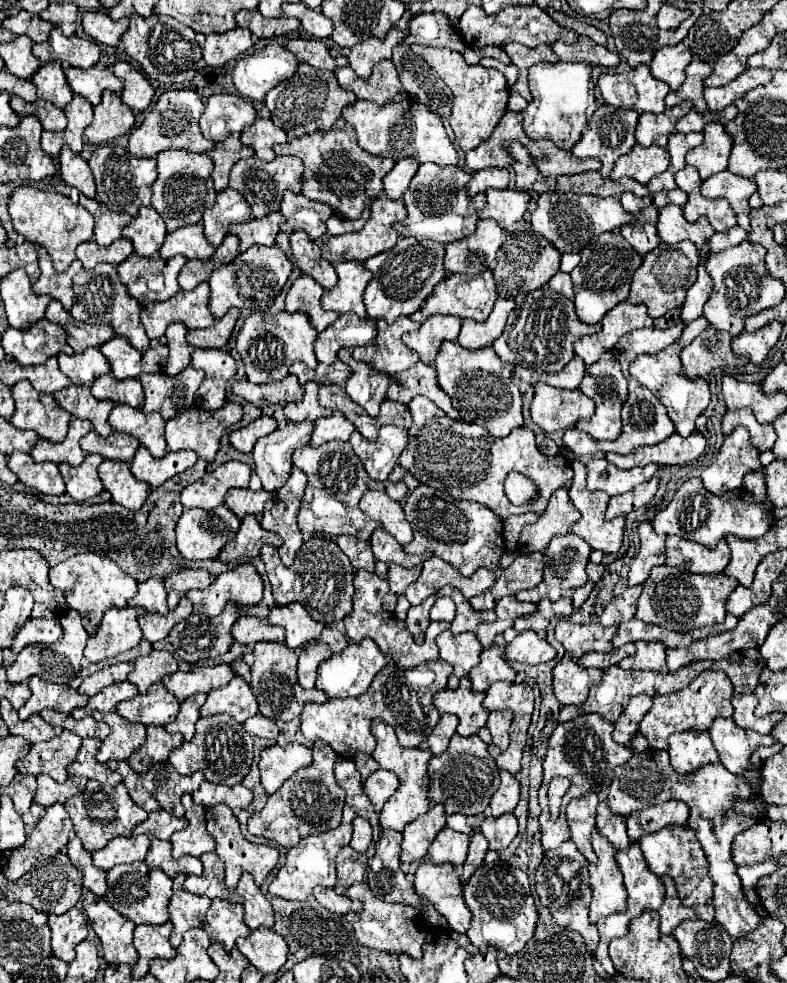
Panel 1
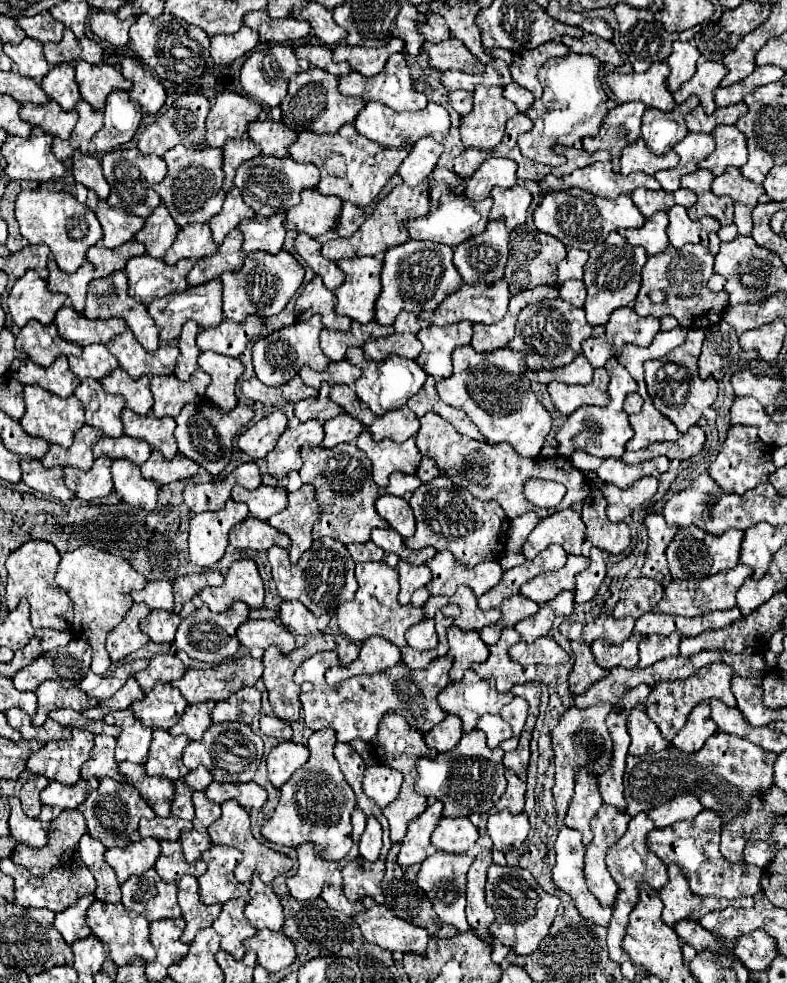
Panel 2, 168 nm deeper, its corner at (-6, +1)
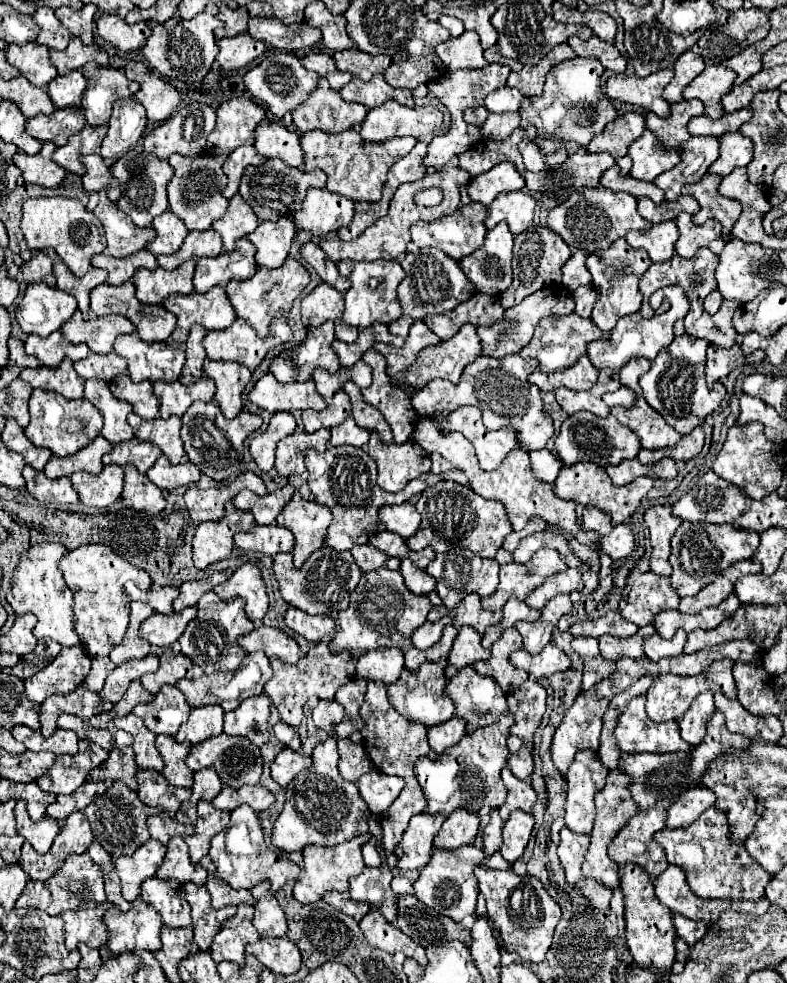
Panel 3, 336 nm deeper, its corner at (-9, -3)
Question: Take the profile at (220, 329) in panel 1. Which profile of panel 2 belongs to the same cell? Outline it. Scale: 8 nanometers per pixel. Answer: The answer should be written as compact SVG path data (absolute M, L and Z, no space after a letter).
M247 317L243 323L225 319L221 325L211 329L201 329L197 335L197 345L201 351L215 351L227 357L241 357L247 343L253 337L263 335L265 321L259 317Z

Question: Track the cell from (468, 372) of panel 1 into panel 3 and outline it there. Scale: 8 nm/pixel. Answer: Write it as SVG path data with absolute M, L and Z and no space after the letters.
M518 353L502 359L480 355L462 371L462 379L456 385L444 379L434 379L430 385L414 393L412 405L420 415L432 415L434 411L454 411L460 405L474 405L480 409L486 429L498 431L502 427L512 427L518 433L520 447L526 451L544 449L546 441L554 435L554 423L542 407L540 391L528 383L528 375L536 369L536 365L536 359L522 359Z

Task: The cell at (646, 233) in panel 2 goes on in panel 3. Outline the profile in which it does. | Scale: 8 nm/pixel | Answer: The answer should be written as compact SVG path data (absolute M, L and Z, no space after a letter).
M664 221L652 225L648 231L630 231L626 241L634 249L646 249L652 261L666 261L674 255L674 243L678 239L678 229L674 221Z

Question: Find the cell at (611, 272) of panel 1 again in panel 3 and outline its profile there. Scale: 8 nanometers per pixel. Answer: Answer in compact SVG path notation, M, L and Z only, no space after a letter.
M618 239L614 241L608 249L604 251L598 251L594 255L588 255L586 259L586 265L588 265L588 271L592 273L592 279L594 279L594 289L598 293L598 301L594 305L594 311L592 311L592 321L598 329L602 331L610 331L616 321L624 315L630 315L630 313L636 313L640 309L640 303L642 303L642 293L638 291L638 281L642 277L642 273L650 267L650 257L646 251L638 251L638 249L632 249L626 239Z

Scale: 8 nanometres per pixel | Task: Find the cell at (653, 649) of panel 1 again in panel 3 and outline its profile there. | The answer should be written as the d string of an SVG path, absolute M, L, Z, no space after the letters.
M678 629L672 639L662 639L658 633L654 633L652 637L646 637L644 653L650 661L660 661L662 657L680 655L684 643L686 643L686 631L684 629Z

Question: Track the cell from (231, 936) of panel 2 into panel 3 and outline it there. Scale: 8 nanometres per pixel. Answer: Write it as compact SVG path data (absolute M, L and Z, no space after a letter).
M238 905L238 911L222 929L216 933L212 941L212 959L216 963L220 961L234 961L238 965L244 965L244 949L250 943L256 943L260 939L258 931L252 925L254 907L252 905Z

